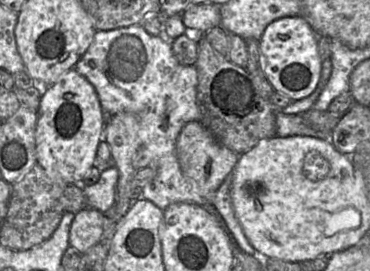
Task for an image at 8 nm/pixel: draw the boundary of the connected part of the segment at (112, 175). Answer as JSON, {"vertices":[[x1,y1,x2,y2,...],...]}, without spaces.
{"vertices":[[111,167,101,172,96,184,83,187,87,206,102,213,108,212,115,204,118,178,117,168]]}

